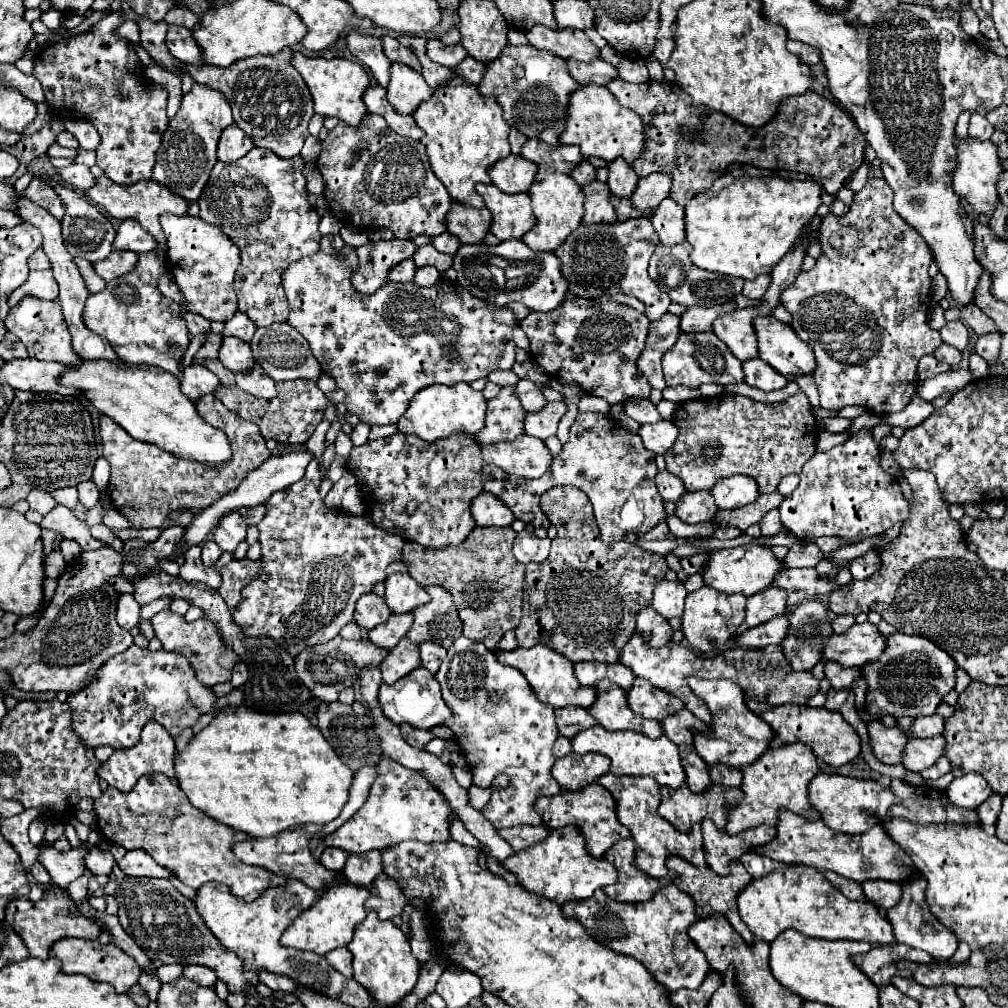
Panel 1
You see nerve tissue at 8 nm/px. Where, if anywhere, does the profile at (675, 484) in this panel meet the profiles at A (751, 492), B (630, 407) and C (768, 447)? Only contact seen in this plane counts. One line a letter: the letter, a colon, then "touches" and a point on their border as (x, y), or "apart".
A: apart
B: apart
C: touches (678, 477)

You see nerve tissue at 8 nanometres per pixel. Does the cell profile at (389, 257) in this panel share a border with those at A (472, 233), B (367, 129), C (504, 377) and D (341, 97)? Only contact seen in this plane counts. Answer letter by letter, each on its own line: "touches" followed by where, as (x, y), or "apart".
A: apart
B: touches (403, 238)
C: apart
D: apart

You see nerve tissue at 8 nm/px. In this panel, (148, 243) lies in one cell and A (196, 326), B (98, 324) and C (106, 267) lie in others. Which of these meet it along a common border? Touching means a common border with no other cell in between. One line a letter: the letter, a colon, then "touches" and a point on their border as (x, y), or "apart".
A: apart
B: touches (147, 252)
C: touches (127, 250)

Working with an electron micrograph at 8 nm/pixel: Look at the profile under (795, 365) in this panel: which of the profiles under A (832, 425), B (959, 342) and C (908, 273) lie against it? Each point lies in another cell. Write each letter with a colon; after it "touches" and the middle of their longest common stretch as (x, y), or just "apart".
A: apart
B: apart
C: touches (807, 344)

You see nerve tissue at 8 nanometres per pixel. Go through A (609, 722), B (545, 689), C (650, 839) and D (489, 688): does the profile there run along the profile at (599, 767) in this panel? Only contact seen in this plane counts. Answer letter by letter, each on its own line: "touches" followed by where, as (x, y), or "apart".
A: apart
B: apart
C: touches (602, 775)
D: touches (554, 777)

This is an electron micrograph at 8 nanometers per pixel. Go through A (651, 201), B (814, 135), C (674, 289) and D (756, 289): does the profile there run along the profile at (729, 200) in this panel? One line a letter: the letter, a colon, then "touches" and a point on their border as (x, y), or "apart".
A: apart
B: touches (705, 191)
C: touches (708, 270)
D: touches (756, 276)

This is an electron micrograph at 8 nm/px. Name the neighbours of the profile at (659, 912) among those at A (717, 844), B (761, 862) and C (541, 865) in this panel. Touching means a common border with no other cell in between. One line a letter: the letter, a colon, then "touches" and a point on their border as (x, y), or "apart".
A: apart
B: apart
C: touches (583, 899)

